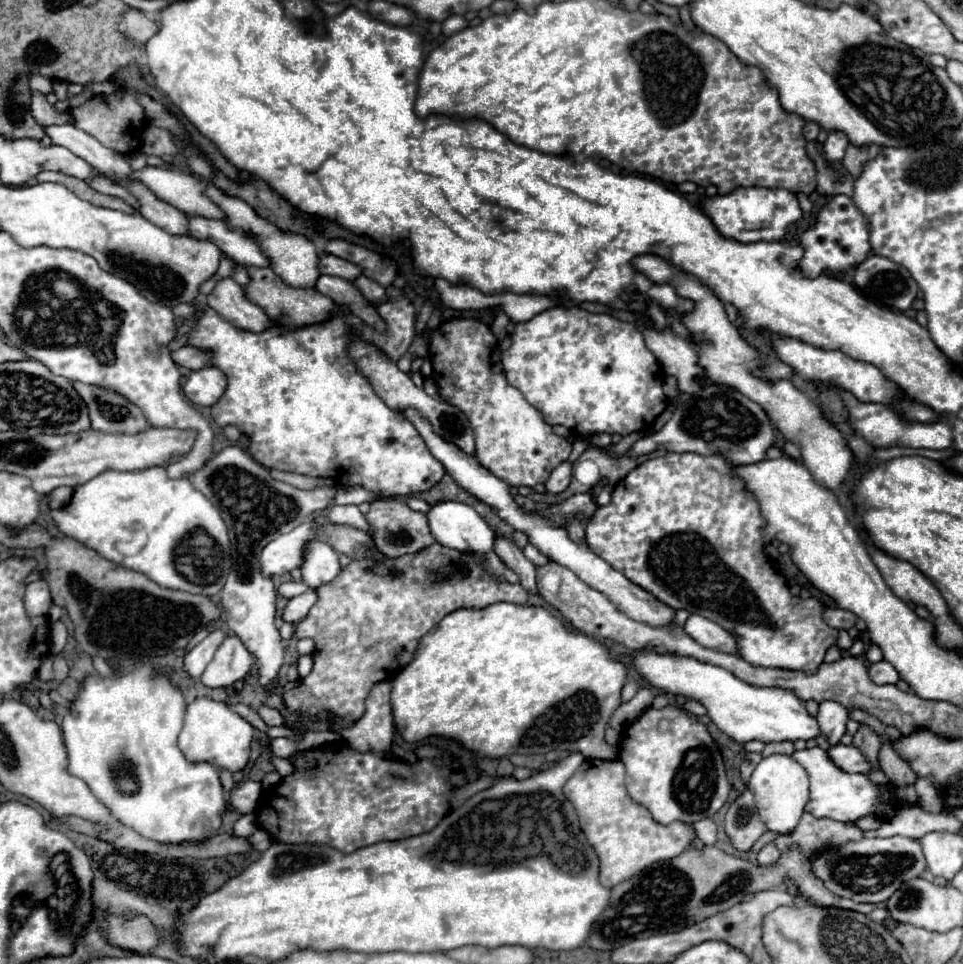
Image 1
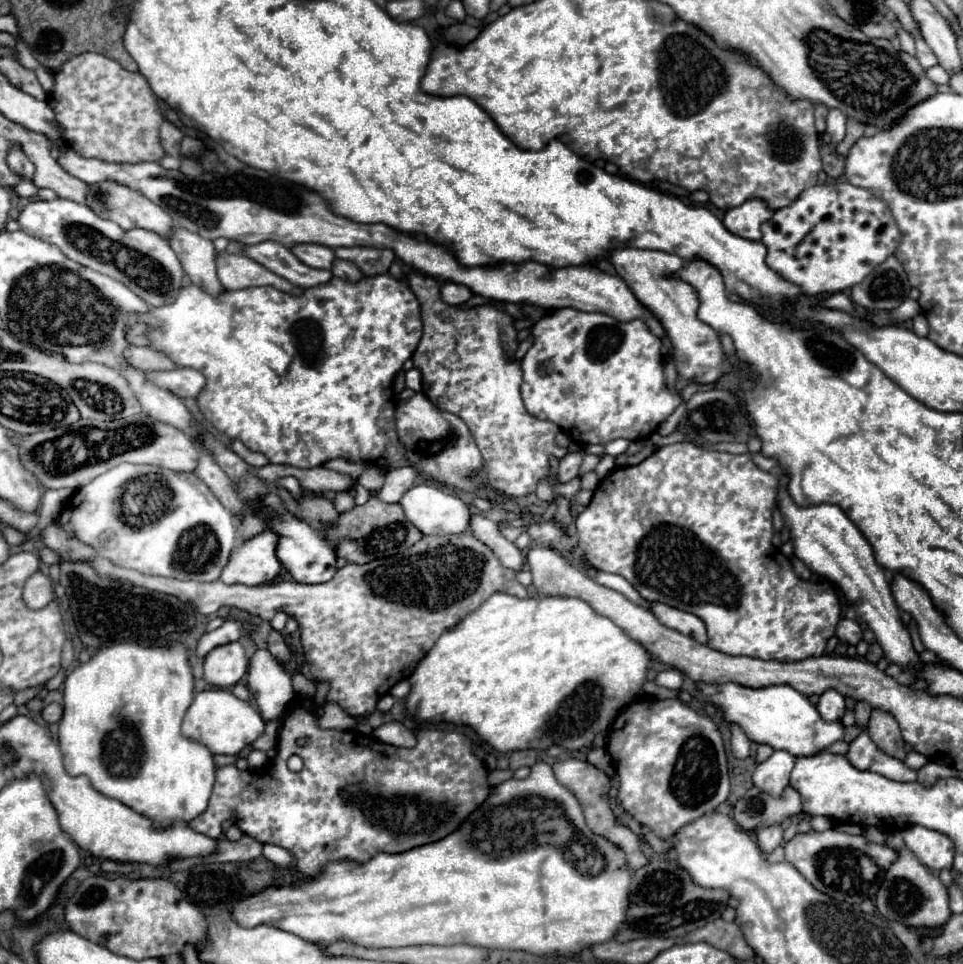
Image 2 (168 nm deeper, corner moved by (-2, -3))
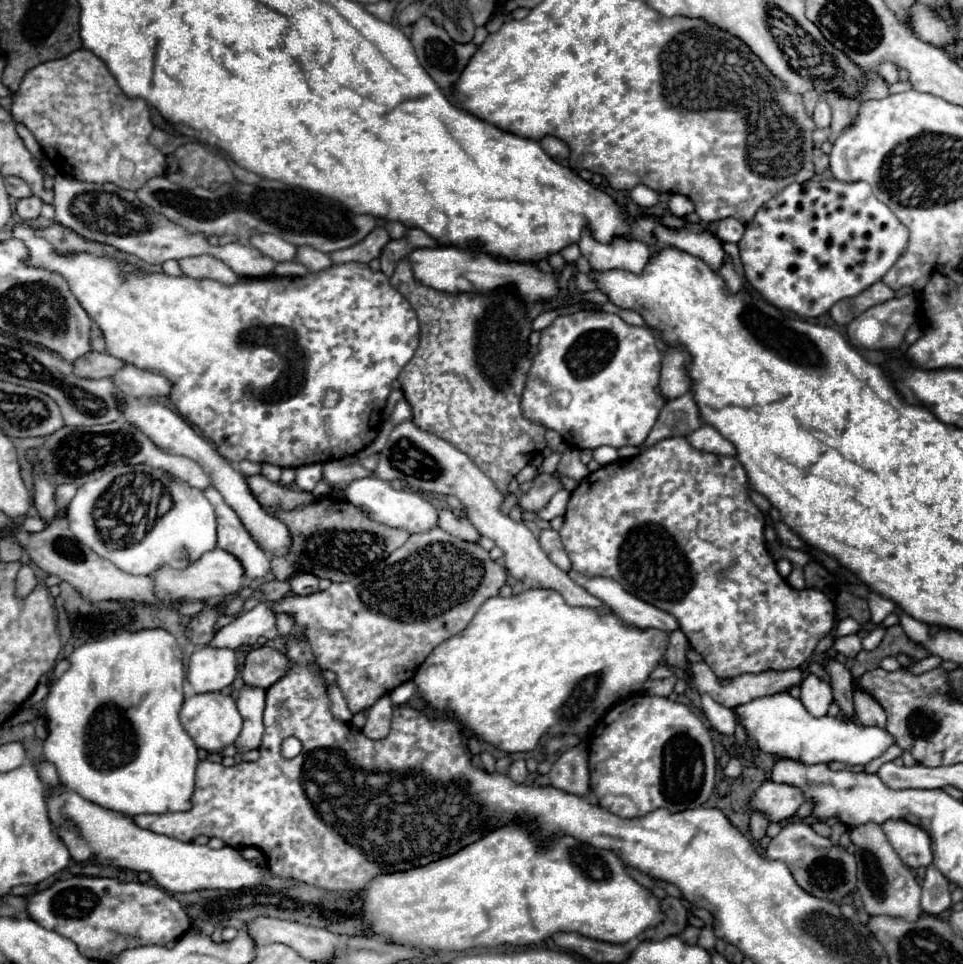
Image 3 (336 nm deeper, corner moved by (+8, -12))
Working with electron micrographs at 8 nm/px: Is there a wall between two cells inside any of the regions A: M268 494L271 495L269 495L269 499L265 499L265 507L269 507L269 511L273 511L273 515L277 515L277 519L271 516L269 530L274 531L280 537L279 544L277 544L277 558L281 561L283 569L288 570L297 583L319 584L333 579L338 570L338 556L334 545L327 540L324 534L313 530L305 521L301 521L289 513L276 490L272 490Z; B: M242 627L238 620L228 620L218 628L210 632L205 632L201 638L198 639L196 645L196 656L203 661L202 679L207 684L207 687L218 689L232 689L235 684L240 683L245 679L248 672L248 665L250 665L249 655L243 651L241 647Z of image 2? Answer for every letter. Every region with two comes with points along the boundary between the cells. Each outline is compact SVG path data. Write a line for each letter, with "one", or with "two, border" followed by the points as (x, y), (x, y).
A: one
B: two, border (240, 641), (231, 641), (216, 646), (203, 661)

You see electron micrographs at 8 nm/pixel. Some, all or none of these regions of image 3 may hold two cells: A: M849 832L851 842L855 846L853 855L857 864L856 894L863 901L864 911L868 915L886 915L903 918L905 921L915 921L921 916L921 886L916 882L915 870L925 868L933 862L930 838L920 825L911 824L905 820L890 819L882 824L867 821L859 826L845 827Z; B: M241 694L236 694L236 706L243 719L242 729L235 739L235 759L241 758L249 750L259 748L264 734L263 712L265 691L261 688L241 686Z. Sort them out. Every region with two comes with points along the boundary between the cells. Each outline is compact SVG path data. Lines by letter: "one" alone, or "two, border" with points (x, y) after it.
A: two, border (882, 824), (882, 831), (891, 847), (898, 857), (914, 870)
B: one

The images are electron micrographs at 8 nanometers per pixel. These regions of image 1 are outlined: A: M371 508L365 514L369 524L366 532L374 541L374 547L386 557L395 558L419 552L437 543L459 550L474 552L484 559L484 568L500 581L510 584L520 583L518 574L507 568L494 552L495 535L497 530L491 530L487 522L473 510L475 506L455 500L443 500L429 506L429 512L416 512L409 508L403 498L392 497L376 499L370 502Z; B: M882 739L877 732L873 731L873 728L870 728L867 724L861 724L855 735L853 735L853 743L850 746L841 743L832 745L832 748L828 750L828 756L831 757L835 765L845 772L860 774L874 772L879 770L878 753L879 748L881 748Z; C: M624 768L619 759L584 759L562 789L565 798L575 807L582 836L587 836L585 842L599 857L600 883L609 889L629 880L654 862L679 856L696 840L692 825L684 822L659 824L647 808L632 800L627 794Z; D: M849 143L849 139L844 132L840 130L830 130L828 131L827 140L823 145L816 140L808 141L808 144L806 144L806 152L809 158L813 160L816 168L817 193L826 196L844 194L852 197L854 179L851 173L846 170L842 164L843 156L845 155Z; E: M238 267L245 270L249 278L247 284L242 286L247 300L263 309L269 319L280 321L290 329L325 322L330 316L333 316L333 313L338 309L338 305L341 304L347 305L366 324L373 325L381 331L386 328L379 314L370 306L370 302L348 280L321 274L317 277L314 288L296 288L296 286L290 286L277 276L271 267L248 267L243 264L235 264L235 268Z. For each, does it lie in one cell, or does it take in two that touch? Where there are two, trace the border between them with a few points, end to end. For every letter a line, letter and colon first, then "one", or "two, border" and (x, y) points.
A: two, border (423, 515), (426, 517), (428, 528), (435, 540)
B: two, border (852, 744), (864, 756), (877, 769)
C: one
D: two, border (822, 145), (823, 153), (828, 160), (841, 161)
E: two, border (313, 288), (327, 295), (338, 304)

